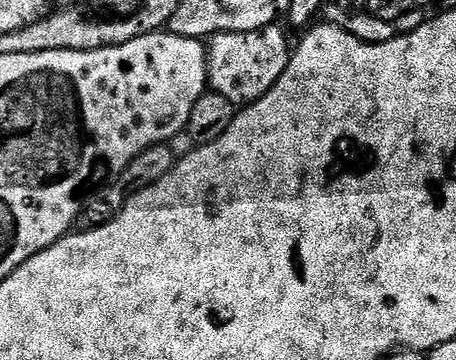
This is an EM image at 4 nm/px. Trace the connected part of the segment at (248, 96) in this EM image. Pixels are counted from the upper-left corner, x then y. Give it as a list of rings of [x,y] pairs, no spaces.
[[[273,23],[258,31],[238,31],[237,33],[216,33],[207,42],[208,50],[208,84],[211,92],[226,95],[230,103],[237,107],[252,105],[286,71],[288,61],[292,58],[292,49],[288,37]]]

